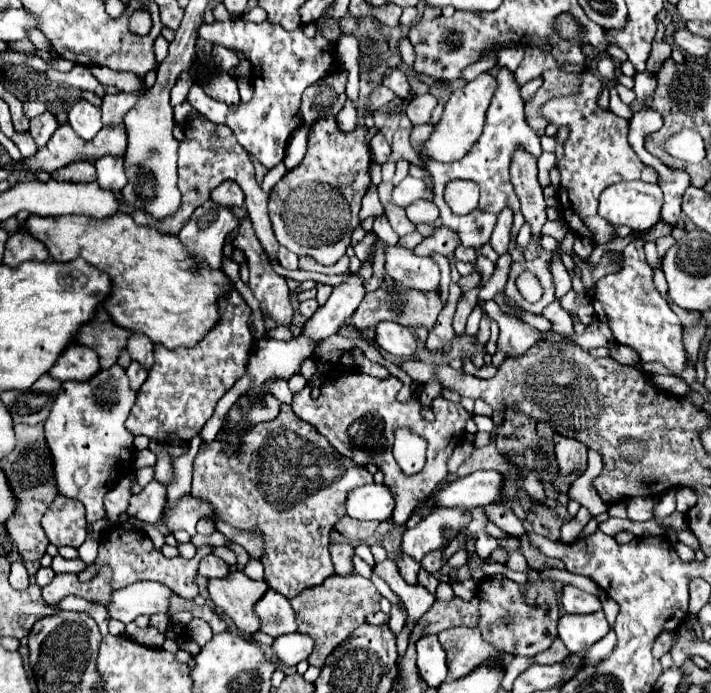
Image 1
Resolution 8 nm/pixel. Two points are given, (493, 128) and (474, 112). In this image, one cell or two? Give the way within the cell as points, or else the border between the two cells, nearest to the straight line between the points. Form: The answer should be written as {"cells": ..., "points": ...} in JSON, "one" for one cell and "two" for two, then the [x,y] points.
{"cells":"two","points":[[464,155],[468,154],[472,145],[476,144],[476,141],[482,134],[488,107],[492,102],[492,97],[496,94],[497,80]]}

